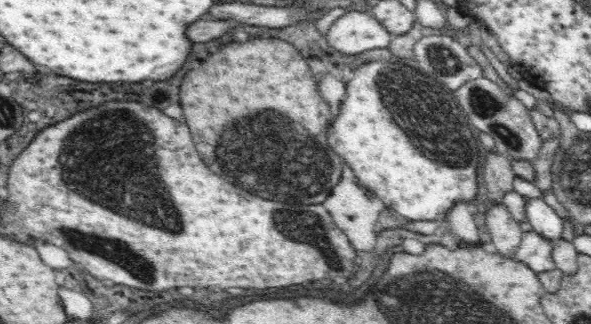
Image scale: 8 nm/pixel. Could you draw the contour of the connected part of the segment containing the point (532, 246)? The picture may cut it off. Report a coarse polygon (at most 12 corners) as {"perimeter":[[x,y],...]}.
{"perimeter":[[532,229],[512,257],[536,273],[557,269],[553,241]]}

